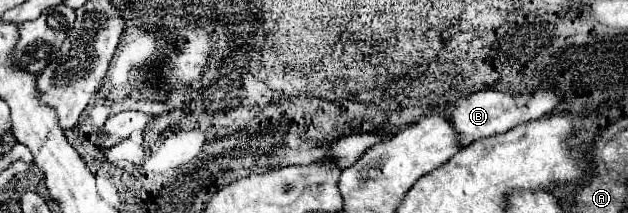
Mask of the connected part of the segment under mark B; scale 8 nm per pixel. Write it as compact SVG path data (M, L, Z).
M481 90L471 96L449 102L445 110L459 136L457 138L459 146L469 146L471 142L477 142L479 138L505 134L507 130L511 130L523 122L541 118L541 116L549 114L557 106L557 102L561 102L559 92L549 92L549 90L537 90L535 94L521 94L521 96L511 96L511 94L497 92L497 90Z

